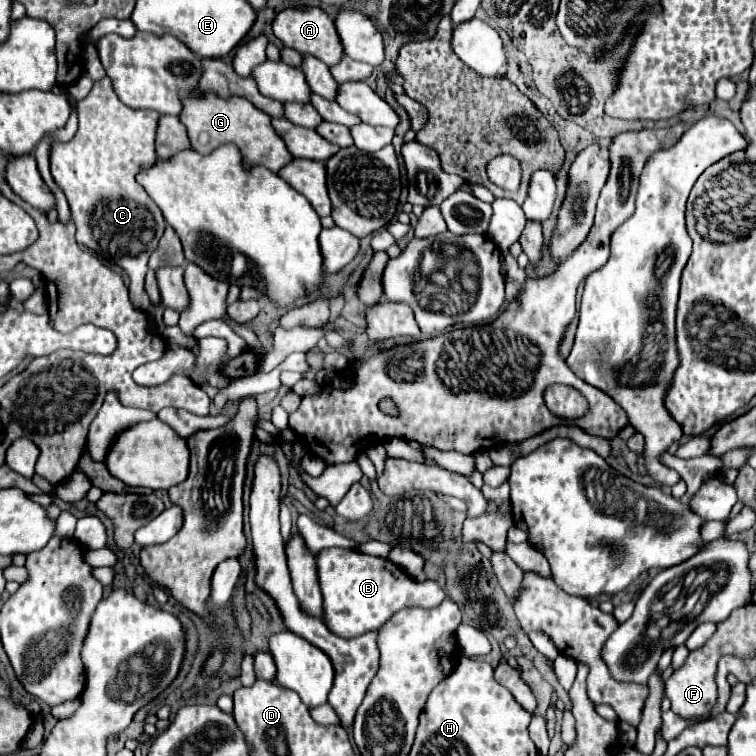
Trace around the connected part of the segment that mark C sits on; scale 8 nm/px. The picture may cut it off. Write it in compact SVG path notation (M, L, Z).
M108 77L93 84L92 91L77 103L78 131L66 141L50 147L50 171L64 191L76 223L76 241L114 261L130 277L130 301L146 311L150 299L144 291L148 257L156 249L166 221L160 207L136 183L136 173L156 163L154 137L158 125L156 111L130 109L116 97Z

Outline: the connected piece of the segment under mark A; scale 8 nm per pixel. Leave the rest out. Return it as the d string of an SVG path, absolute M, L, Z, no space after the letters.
M308 7L308 9L284 9L276 15L274 23L272 23L274 35L290 49L298 49L302 55L310 53L314 57L318 57L320 61L324 61L328 67L336 65L344 51L340 45L340 37L336 33L334 21L330 19L328 13L324 13L320 7Z

